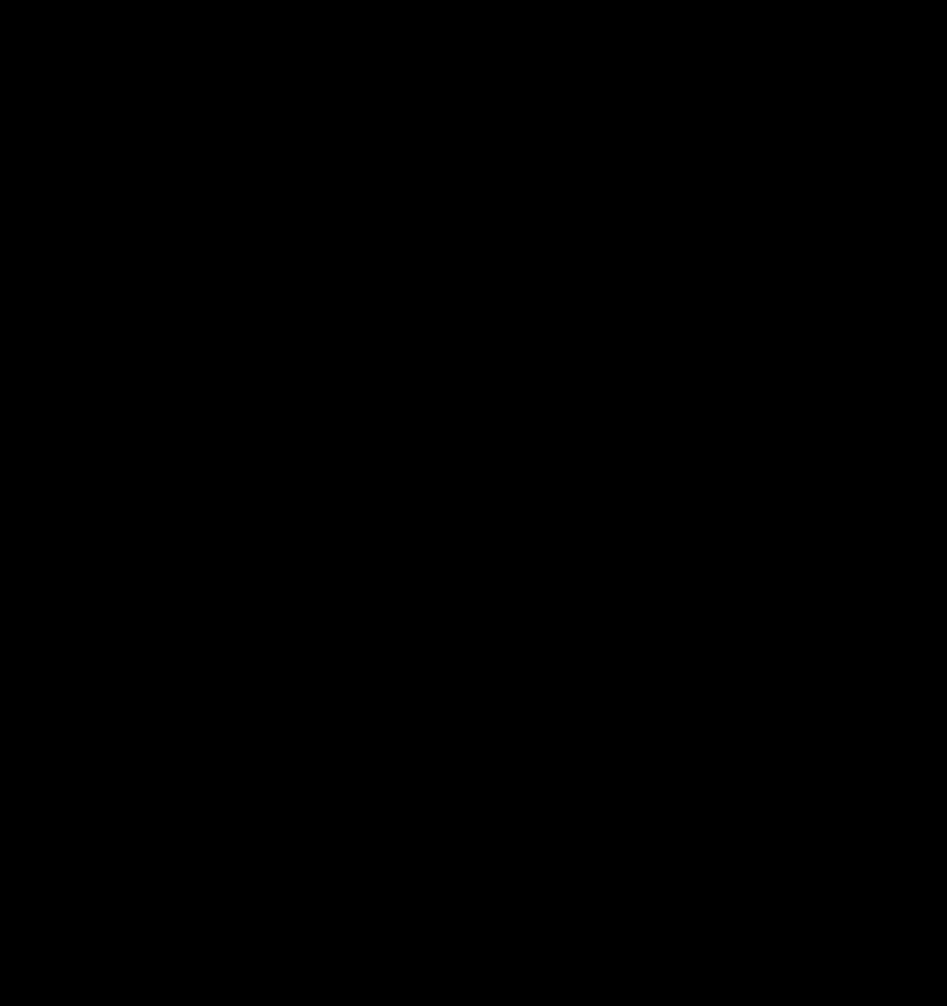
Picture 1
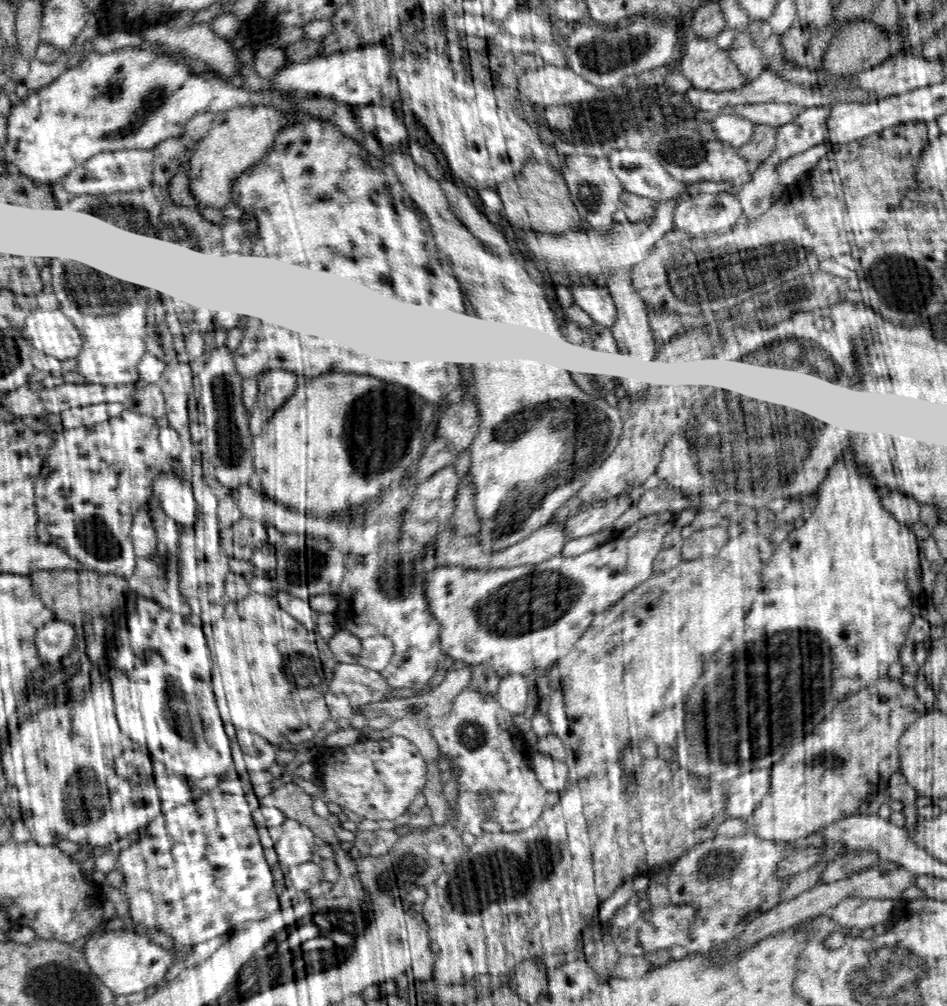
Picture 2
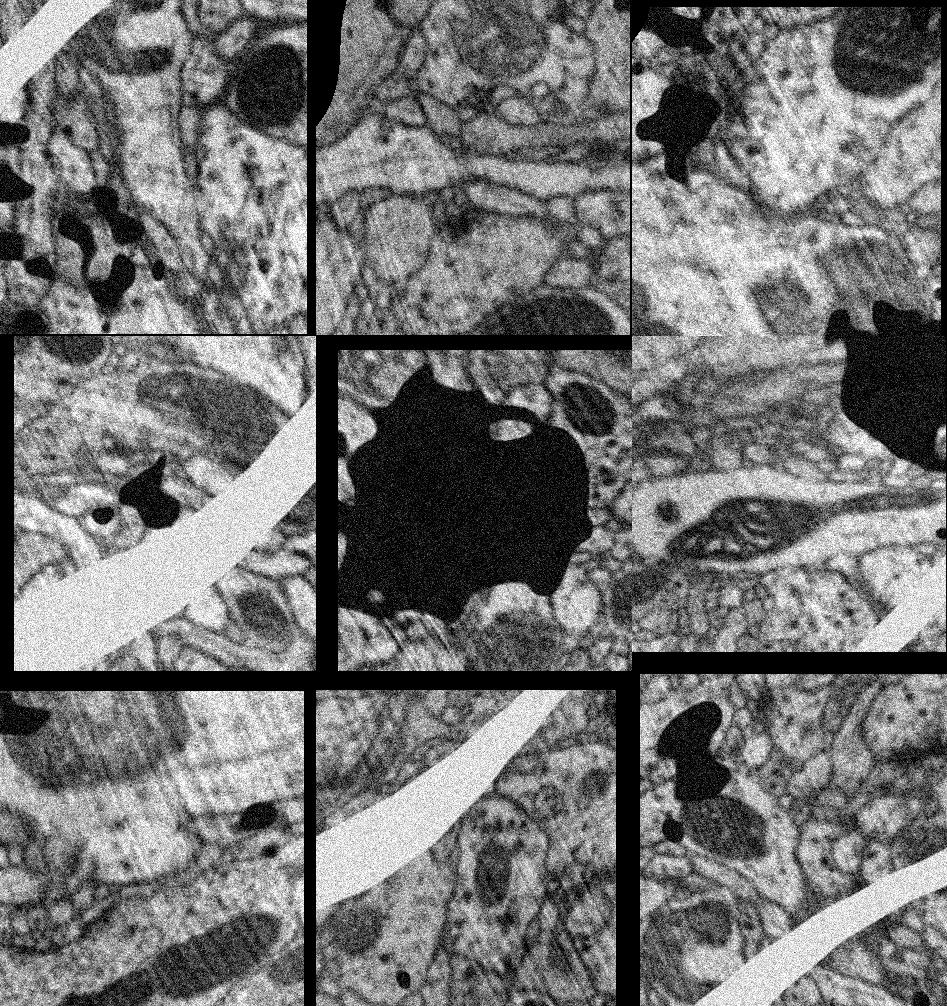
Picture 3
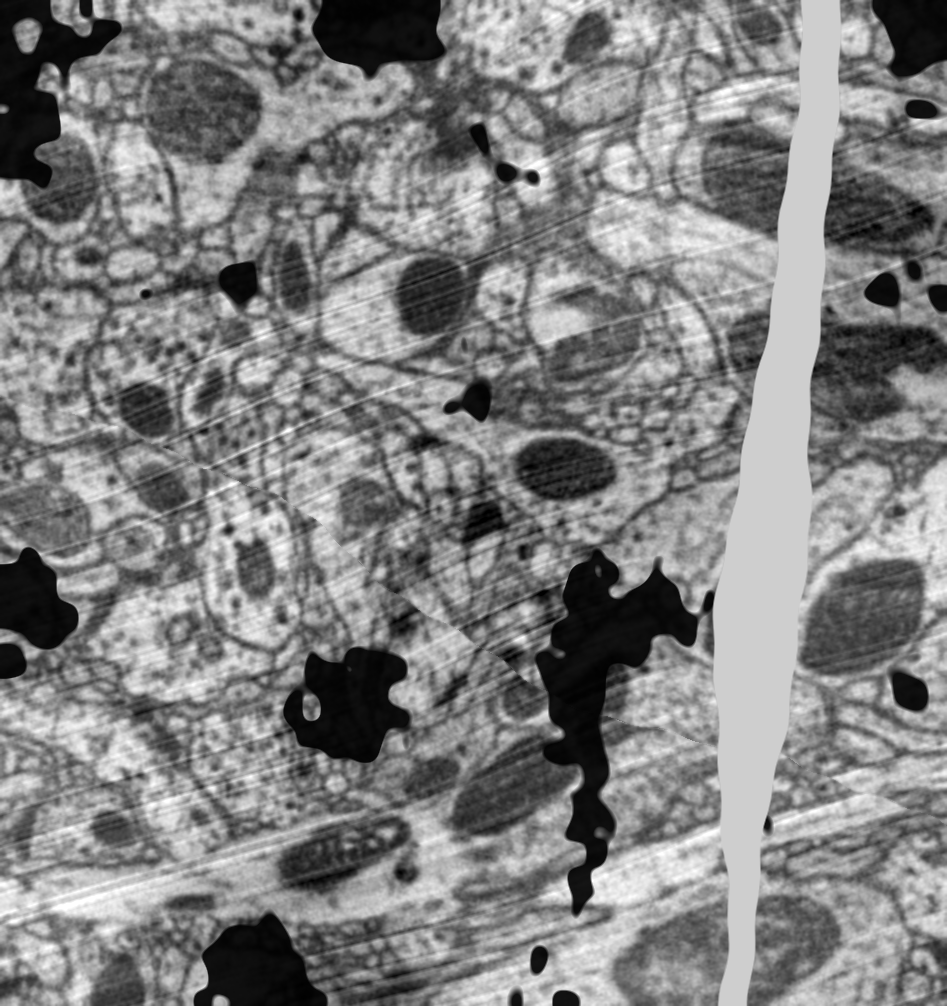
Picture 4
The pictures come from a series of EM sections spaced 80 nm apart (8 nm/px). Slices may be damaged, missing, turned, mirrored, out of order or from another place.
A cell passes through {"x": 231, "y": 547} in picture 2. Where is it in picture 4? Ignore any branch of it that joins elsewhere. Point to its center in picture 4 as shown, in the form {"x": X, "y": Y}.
{"x": 329, "y": 385}

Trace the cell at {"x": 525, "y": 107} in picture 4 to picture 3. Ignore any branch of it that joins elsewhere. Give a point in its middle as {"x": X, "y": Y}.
{"x": 167, "y": 250}

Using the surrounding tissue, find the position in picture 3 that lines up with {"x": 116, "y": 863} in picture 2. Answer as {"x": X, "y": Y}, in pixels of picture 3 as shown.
{"x": 591, "y": 725}

